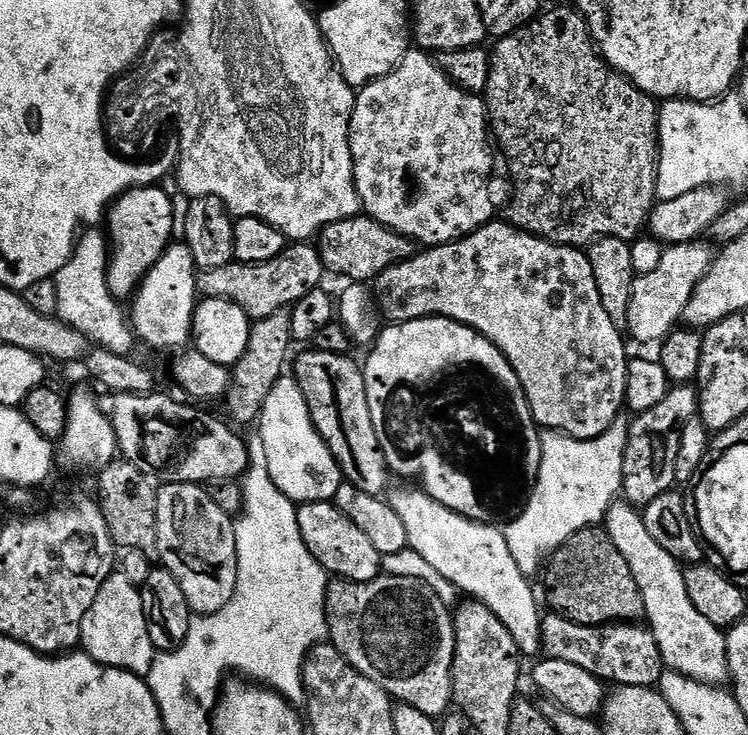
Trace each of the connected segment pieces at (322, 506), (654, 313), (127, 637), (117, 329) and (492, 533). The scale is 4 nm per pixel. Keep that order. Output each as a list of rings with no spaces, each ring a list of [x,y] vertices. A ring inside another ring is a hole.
[[[335,503],[301,504],[297,507],[298,530],[302,534],[302,542],[306,542],[306,550],[314,554],[314,558],[333,577],[342,580],[353,580],[355,584],[371,584],[382,572],[382,557],[370,542],[366,542],[366,534],[336,509]]]
[[[704,242],[674,244],[665,247],[662,262],[658,262],[658,267],[650,274],[635,277],[630,294],[627,335],[631,339],[633,336],[640,344],[654,343],[655,345],[663,341],[664,337],[681,321],[686,302],[690,300],[690,294],[694,292],[700,279],[708,272],[713,259],[713,249]]]
[[[114,570],[103,582],[94,603],[80,623],[80,646],[92,660],[108,668],[122,669],[147,677],[156,651],[146,627],[145,611],[139,589],[120,570]]]
[[[83,233],[77,239],[73,247],[73,254],[68,259],[66,266],[57,270],[53,276],[58,299],[57,319],[83,334],[84,337],[88,338],[89,343],[97,347],[108,349],[112,354],[118,354],[119,357],[132,356],[135,353],[134,346],[136,347],[135,333],[132,332],[125,313],[123,316],[119,308],[121,305],[113,298],[106,286],[108,244],[105,235],[103,233],[85,234]]]
[[[416,486],[389,491],[386,499],[406,526],[409,548],[422,554],[465,597],[481,600],[492,610],[525,657],[541,651],[541,613],[536,612],[536,596],[528,585],[531,584],[529,577],[518,570],[518,562],[514,562],[514,554],[510,554],[510,546],[499,527],[467,520]]]

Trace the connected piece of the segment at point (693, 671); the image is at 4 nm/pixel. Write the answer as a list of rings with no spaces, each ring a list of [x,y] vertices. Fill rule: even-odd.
[[[623,498],[612,503],[602,527],[626,560],[637,583],[647,627],[652,629],[665,665],[702,684],[723,685],[729,679],[725,633],[694,610],[694,602],[690,602],[690,594],[686,594],[686,578],[680,561],[654,542],[650,530],[646,530],[643,515]]]

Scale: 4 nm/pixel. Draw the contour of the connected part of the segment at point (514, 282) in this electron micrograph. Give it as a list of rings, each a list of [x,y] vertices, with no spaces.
[[[489,222],[477,232],[471,232],[469,236],[463,236],[460,240],[455,240],[449,244],[425,247],[423,250],[417,251],[416,255],[406,262],[390,266],[374,281],[376,307],[380,309],[381,317],[385,321],[397,324],[404,324],[407,320],[425,320],[428,316],[444,316],[447,320],[465,324],[467,328],[473,328],[478,335],[486,337],[510,362],[514,374],[518,374],[518,382],[528,400],[532,419],[541,429],[550,432],[563,432],[564,435],[573,436],[579,440],[598,438],[606,430],[610,430],[610,426],[618,419],[625,407],[626,370],[630,359],[630,353],[624,349],[625,333],[603,310],[602,301],[598,296],[598,287],[594,282],[594,273],[587,255],[581,249],[567,244],[552,244],[549,240],[542,240],[539,236],[532,236],[529,232],[522,232],[519,228],[513,228],[507,222],[496,223]]]

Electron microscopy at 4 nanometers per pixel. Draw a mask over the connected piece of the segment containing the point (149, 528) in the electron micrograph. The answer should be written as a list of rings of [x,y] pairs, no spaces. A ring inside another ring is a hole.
[[[116,458],[111,464],[101,468],[98,477],[100,477],[98,503],[106,518],[108,535],[112,537],[113,544],[120,550],[141,551],[149,558],[155,557],[157,555],[157,489],[152,488],[153,481],[145,473],[135,468],[130,461],[123,458]]]

